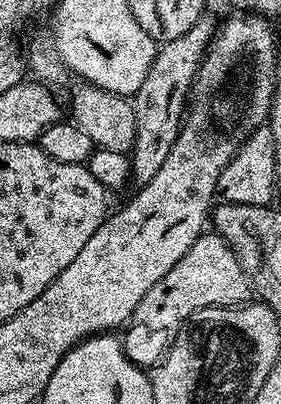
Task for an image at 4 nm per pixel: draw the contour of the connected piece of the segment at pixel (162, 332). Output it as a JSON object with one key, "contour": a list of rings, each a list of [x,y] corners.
{"contour":[[[205,232],[190,252],[186,252],[186,256],[182,256],[182,260],[178,260],[178,264],[146,292],[146,296],[142,296],[138,308],[134,308],[126,326],[128,335],[122,338],[126,356],[136,366],[155,368],[168,355],[172,342],[194,311],[211,306],[239,306],[247,303],[249,298],[248,278],[234,252],[219,234]]]}

